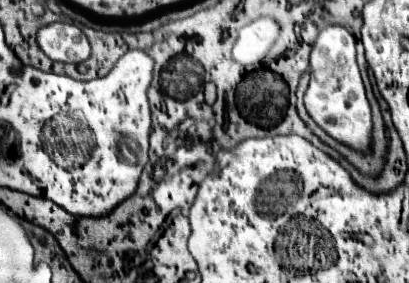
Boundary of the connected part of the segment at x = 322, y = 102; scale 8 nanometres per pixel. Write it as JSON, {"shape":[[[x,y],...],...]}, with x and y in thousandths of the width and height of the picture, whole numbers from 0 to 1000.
{"shape":[[[802,88],[778,124],[758,194],[758,300],[743,329],[743,378],[773,442],[787,449],[812,491],[866,534],[905,541],[910,406],[885,279],[885,251],[895,244],[883,244],[873,223],[873,141],[831,88]]]}

